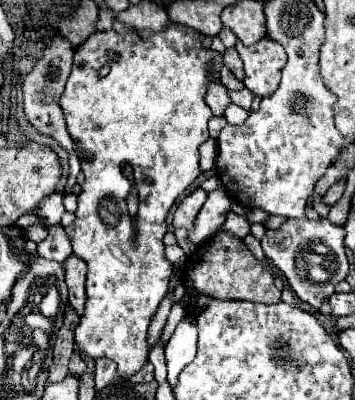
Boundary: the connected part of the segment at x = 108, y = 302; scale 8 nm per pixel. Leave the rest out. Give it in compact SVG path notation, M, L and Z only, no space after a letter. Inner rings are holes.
M168 24L166 30L162 32L152 32L152 30L136 30L136 28L126 28L126 32L116 32L116 30L108 30L108 32L96 32L92 34L86 42L82 42L76 50L74 50L74 62L72 62L72 72L68 76L68 82L66 82L66 90L60 98L60 108L64 112L64 120L66 120L66 130L68 134L72 136L74 142L78 142L78 148L80 148L80 164L82 164L82 174L84 174L84 184L82 184L82 192L78 194L78 208L76 208L76 220L66 226L66 234L70 236L70 242L72 242L72 248L74 248L74 254L78 258L82 258L88 266L88 274L86 274L86 294L88 294L88 300L86 300L86 312L80 320L80 324L76 326L76 344L88 352L94 360L98 356L106 356L110 360L114 360L118 364L118 376L126 378L126 376L132 376L136 374L146 362L148 362L148 342L146 342L146 332L148 332L148 324L150 324L150 318L152 314L156 312L158 304L162 302L162 298L166 296L168 292L168 280L170 280L170 274L172 274L172 264L166 260L164 256L164 234L166 234L166 216L168 216L168 210L172 208L172 204L178 200L178 196L182 196L182 192L200 176L200 166L198 166L198 146L202 142L206 142L210 136L208 136L208 120L212 118L212 110L208 108L204 96L206 96L206 88L208 88L208 82L210 78L218 80L220 78L220 68L224 66L222 62L222 56L210 48L204 48L202 46L202 40L204 40L204 34L200 34L198 30L194 28L188 28L188 26L182 26L182 24ZM108 58L110 58L110 74L104 76L104 78L98 78L98 70L108 64ZM122 164L128 164L130 166L130 172L124 172L122 170ZM132 188L138 190L138 216L136 216L136 228L132 228L132 220L130 220L130 214L126 210L126 198L128 194L132 192Z

